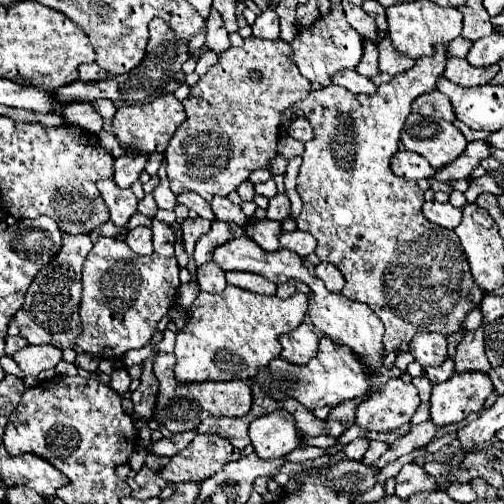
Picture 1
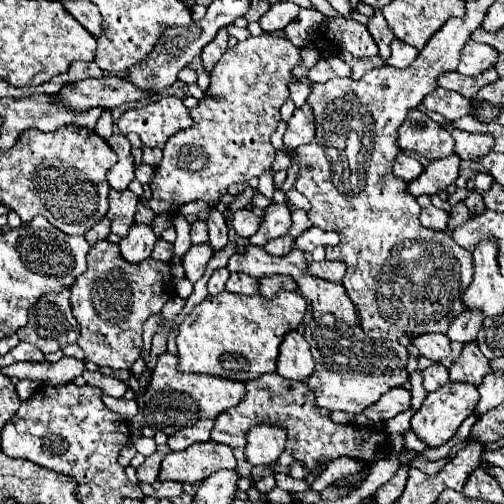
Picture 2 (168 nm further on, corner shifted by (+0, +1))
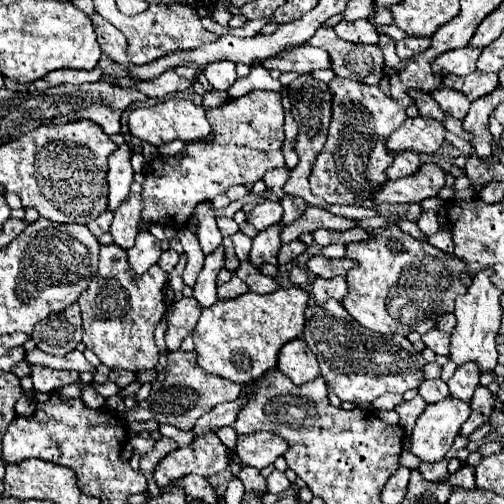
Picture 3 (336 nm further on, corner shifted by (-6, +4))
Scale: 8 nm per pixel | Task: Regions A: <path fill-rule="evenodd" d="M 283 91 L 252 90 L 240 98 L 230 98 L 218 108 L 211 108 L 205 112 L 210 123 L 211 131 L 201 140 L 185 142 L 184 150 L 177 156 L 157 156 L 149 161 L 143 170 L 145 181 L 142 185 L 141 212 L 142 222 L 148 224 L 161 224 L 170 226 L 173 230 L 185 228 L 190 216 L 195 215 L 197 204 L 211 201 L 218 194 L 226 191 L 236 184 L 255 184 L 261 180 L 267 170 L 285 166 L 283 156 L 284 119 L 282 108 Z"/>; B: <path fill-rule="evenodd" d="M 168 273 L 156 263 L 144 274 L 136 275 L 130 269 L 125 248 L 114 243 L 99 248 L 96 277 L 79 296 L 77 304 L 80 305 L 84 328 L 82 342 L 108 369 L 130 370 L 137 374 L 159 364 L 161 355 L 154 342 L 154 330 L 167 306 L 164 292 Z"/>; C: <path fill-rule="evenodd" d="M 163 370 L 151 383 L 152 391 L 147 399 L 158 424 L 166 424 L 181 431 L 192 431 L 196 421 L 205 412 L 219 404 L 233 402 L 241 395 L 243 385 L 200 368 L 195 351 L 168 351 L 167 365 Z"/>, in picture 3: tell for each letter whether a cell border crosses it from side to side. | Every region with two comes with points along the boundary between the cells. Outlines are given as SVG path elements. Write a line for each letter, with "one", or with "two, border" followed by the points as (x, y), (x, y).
A: one
B: one
C: one

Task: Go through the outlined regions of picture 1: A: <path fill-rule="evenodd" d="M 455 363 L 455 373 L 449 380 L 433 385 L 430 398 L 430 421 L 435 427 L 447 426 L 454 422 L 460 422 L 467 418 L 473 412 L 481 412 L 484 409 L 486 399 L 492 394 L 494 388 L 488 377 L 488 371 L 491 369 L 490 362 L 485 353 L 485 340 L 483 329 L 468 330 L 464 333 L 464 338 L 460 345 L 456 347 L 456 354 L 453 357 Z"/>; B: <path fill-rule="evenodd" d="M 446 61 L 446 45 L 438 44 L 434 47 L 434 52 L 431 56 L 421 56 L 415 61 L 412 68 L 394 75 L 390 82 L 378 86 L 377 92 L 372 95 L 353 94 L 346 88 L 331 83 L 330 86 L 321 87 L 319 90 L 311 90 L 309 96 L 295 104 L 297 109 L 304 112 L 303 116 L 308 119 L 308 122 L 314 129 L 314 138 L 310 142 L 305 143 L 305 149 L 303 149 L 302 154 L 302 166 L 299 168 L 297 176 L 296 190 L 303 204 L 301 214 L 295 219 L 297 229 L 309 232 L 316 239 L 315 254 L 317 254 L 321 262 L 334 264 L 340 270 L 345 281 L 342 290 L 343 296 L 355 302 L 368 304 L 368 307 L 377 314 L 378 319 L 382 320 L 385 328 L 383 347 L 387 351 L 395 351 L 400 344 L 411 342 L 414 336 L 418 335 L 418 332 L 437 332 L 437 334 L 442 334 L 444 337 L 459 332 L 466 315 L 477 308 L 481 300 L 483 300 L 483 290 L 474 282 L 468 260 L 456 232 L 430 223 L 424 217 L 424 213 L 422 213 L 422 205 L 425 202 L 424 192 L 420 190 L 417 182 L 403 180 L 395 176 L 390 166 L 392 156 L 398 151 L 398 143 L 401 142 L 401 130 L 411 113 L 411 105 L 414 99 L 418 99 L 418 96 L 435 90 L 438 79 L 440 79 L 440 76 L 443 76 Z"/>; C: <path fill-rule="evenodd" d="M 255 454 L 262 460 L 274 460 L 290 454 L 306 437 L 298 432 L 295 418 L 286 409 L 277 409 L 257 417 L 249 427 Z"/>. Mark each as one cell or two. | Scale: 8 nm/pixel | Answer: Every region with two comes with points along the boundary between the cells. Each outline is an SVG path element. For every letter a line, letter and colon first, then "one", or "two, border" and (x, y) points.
A: two, border (455, 372), (470, 370), (486, 372)
B: one
C: one

